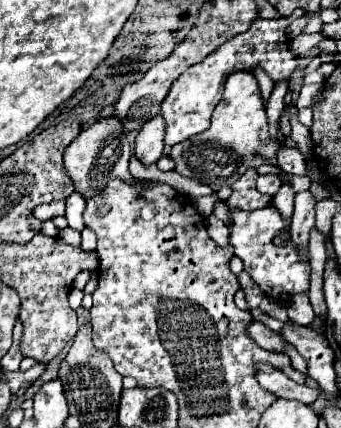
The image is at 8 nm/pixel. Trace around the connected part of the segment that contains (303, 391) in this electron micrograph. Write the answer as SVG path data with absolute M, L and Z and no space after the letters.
M261 364L257 368L257 380L267 392L275 394L277 398L299 400L303 404L311 404L319 396L317 388L311 388L307 384L295 384L281 370L277 370L273 366L267 366L267 364Z

